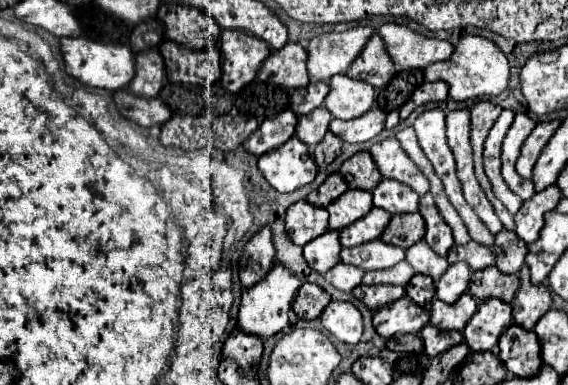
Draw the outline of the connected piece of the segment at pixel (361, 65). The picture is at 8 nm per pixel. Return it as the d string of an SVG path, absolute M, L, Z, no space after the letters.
M374 34L368 40L368 44L360 52L360 56L352 62L352 66L346 72L346 76L368 82L374 88L386 86L386 82L390 82L390 78L394 78L394 74L396 74L394 62L390 60L390 56L384 48L384 42L378 34Z

